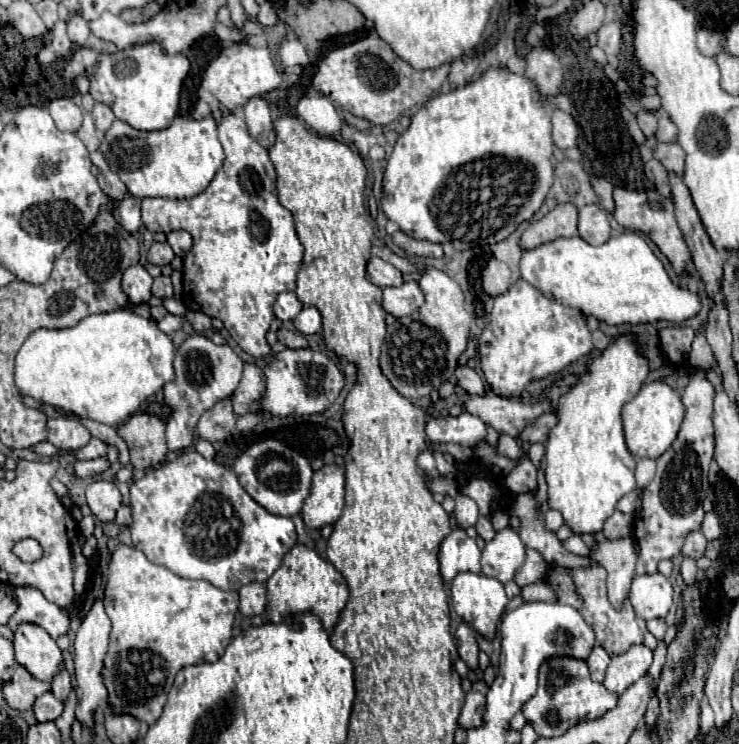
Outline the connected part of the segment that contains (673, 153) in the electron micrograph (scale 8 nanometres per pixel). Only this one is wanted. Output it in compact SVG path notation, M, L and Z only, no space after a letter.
M659 142L653 148L653 156L671 172L683 176L685 166L685 152L677 142Z

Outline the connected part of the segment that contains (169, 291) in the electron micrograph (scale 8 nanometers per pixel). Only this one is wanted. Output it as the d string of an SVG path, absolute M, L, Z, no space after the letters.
M157 276L153 282L153 296L157 298L171 298L173 296L173 284L169 276Z

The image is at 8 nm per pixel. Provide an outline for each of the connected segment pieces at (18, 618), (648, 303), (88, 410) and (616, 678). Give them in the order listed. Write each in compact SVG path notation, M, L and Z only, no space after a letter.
M11 588L13 594L17 594L19 600L19 608L17 614L13 614L13 618L9 620L9 628L17 626L17 622L33 622L41 628L45 628L49 632L51 638L59 638L69 630L69 616L65 610L61 610L59 606L51 604L49 600L45 600L43 594L39 594L39 590L33 588Z
M633 230L613 236L601 246L591 246L583 238L573 236L573 238L557 238L555 242L539 246L537 250L525 250L521 258L521 278L537 286L537 290L541 290L547 298L553 296L563 306L573 306L583 314L595 316L597 320L603 320L607 324L623 324L623 322L645 324L659 320L681 324L699 314L703 308L701 294L677 286L669 278L665 266L655 256L655 252L645 244L645 238Z
M121 308L115 312L87 316L73 328L35 330L17 354L15 384L23 396L31 396L35 400L41 400L43 404L57 406L81 418L91 418L107 426L119 426L129 416L133 416L149 398L153 398L163 388L163 384L175 378L173 358L175 344L171 336L157 328L157 322L153 318L143 318L131 310Z
M643 644L631 646L631 650L611 658L603 686L609 692L623 694L633 682L637 682L637 678L641 678L641 674L649 670L651 662L653 662L653 652L647 646Z

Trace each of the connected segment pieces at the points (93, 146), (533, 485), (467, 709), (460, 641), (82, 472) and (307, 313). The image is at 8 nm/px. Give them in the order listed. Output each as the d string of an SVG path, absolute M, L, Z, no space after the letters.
M85 112L85 118L83 118L83 126L77 130L77 136L85 142L87 150L93 152L99 148L99 140L97 140L97 134L95 134L95 124L93 124L93 118L89 112Z
M523 458L515 466L515 470L511 474L507 474L505 484L513 494L535 492L537 490L537 468L533 466L533 462L529 458Z
M485 680L473 682L473 688L467 692L463 712L459 716L459 726L463 728L479 728L483 726L483 714L485 714L485 694L487 694L487 684Z
M461 624L455 632L455 640L457 640L457 650L459 650L459 656L467 662L469 668L477 670L477 652L479 652L479 646L477 646L477 638L475 638L475 630L469 626L469 624Z
M97 458L97 460L77 460L75 462L75 474L79 478L89 478L89 476L95 476L99 472L105 472L109 468L109 462L107 458Z
M315 306L303 308L303 310L297 314L297 318L295 318L293 322L295 322L295 328L297 328L301 334L305 334L305 336L317 334L317 332L323 330L321 314L319 314L319 310L317 310Z

